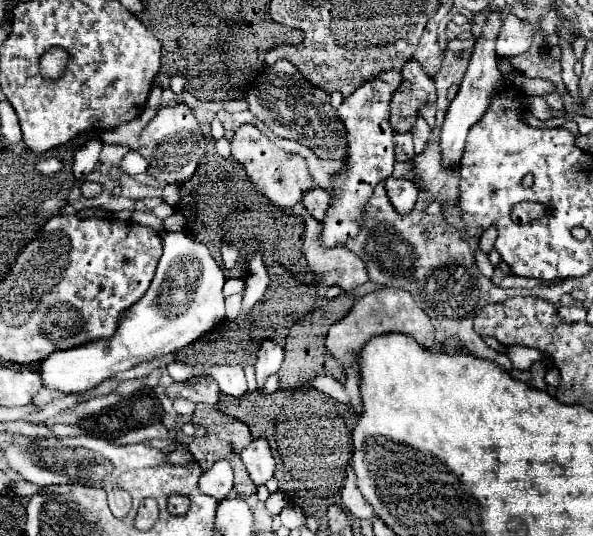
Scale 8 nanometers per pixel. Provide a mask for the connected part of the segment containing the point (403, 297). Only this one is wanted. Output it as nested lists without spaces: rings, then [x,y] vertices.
[[[383,287],[365,297],[359,297],[353,309],[349,311],[349,315],[337,321],[335,325],[331,325],[325,339],[325,347],[333,357],[341,361],[341,365],[347,367],[353,363],[359,369],[359,353],[363,351],[369,337],[377,337],[385,333],[405,333],[425,349],[435,347],[435,331],[431,319],[425,315],[425,311],[421,311],[421,307],[415,305],[413,297],[407,291],[393,289],[393,287]]]

